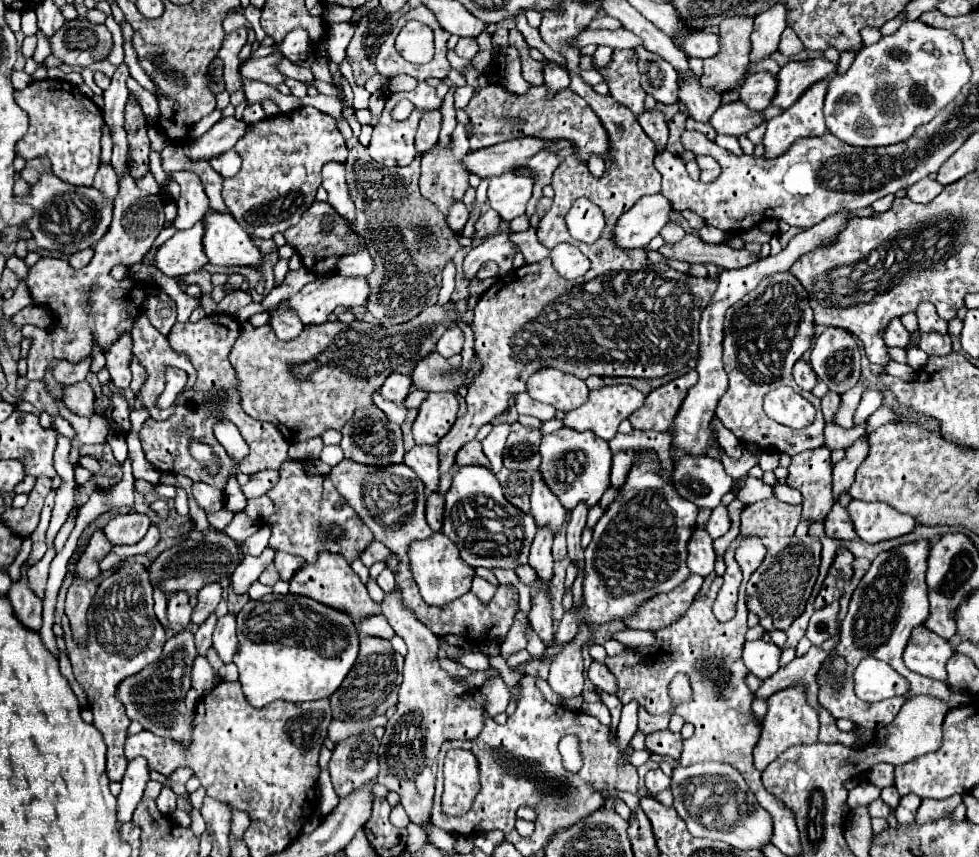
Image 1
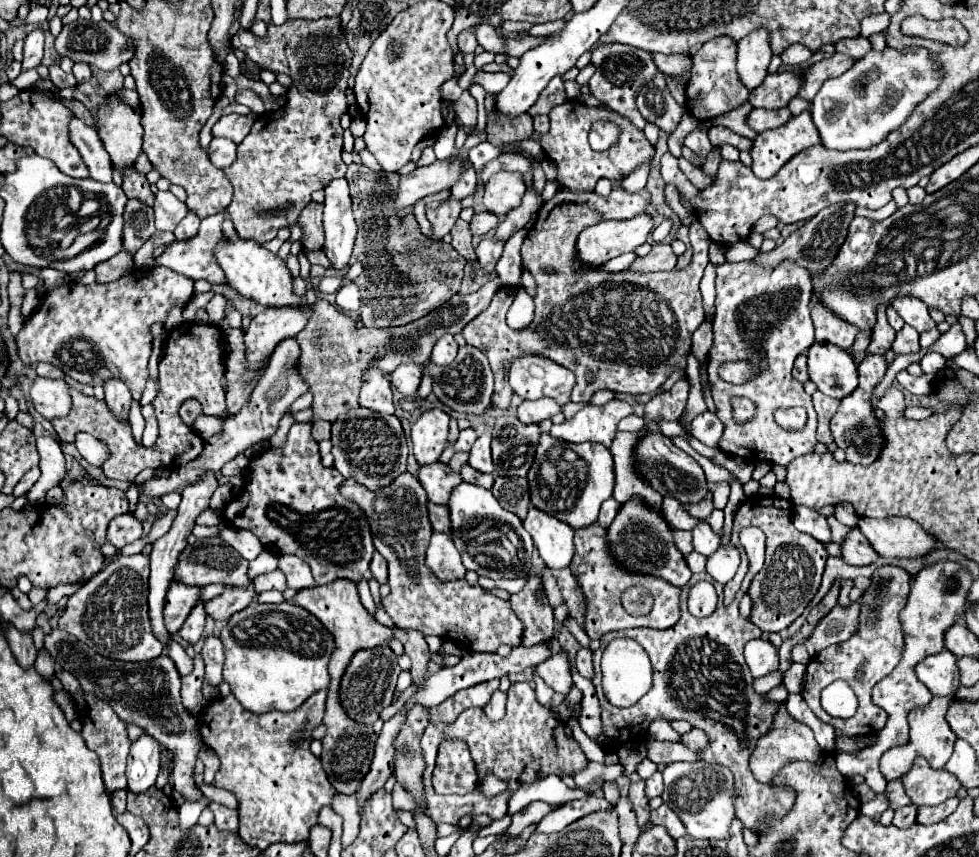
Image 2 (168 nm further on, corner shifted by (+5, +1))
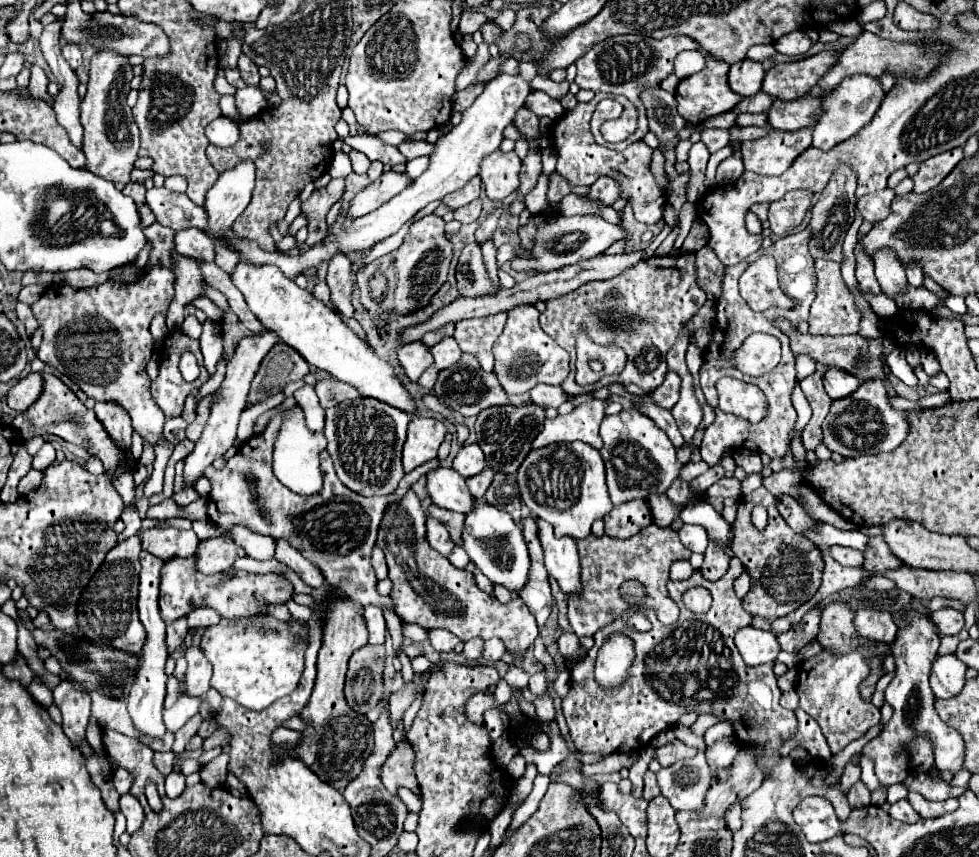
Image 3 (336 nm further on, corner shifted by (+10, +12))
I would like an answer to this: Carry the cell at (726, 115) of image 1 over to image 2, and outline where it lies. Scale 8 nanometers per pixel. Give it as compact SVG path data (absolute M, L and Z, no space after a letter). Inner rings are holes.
M753 109L749 115L749 127L755 129L757 133L767 131L767 129L777 129L783 123L787 123L787 119L791 119L791 111L789 109L779 109L779 111L769 111L769 109Z

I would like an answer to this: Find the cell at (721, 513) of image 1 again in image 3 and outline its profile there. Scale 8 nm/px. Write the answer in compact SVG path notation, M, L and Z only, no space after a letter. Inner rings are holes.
M684 524L680 528L680 540L682 544L686 544L686 548L690 548L692 552L704 552L708 546L708 534L702 526L694 526L694 524Z

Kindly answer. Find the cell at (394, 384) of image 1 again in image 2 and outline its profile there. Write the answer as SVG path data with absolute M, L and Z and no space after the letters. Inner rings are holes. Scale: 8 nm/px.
M409 363L409 365L397 367L389 379L391 379L391 385L397 391L401 391L407 397L413 397L417 393L417 389L419 389L421 377L423 377L423 367Z

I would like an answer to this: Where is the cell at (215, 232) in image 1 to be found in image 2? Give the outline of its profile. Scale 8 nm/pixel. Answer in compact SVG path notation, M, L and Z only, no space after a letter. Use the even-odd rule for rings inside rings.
M233 239L233 241L219 241L215 249L215 257L219 265L225 271L225 277L229 285L245 299L253 299L261 307L295 307L295 305L305 305L299 295L293 291L293 275L287 267L285 261L281 261L277 255L267 251L263 245L257 245L255 241L243 241L243 239Z

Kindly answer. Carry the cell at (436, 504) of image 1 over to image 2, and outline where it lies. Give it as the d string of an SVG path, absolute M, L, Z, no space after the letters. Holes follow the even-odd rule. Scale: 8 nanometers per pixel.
M429 503L429 521L433 525L433 531L451 535L451 519L449 519L449 507Z

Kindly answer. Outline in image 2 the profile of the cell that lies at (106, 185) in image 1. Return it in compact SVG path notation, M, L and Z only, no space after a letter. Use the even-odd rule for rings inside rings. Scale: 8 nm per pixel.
M73 117L69 121L69 139L81 153L85 165L89 167L91 177L103 183L111 183L113 181L111 159L107 157L103 143L99 143L97 131L91 125L87 125L83 119Z

